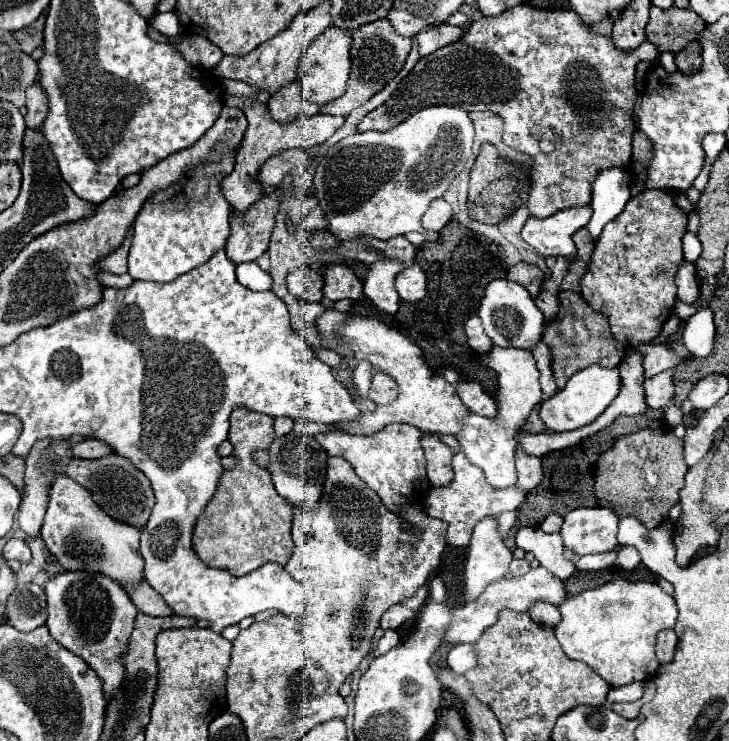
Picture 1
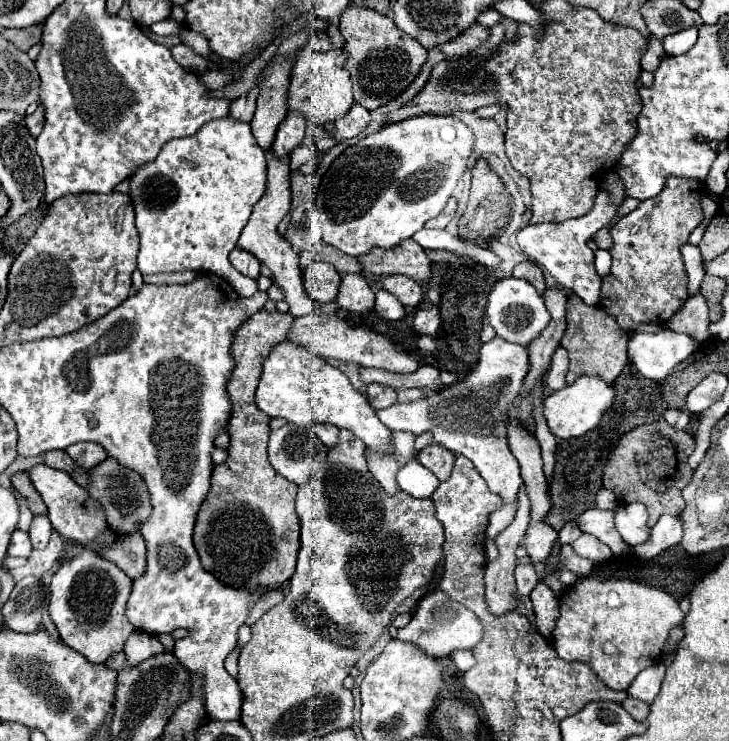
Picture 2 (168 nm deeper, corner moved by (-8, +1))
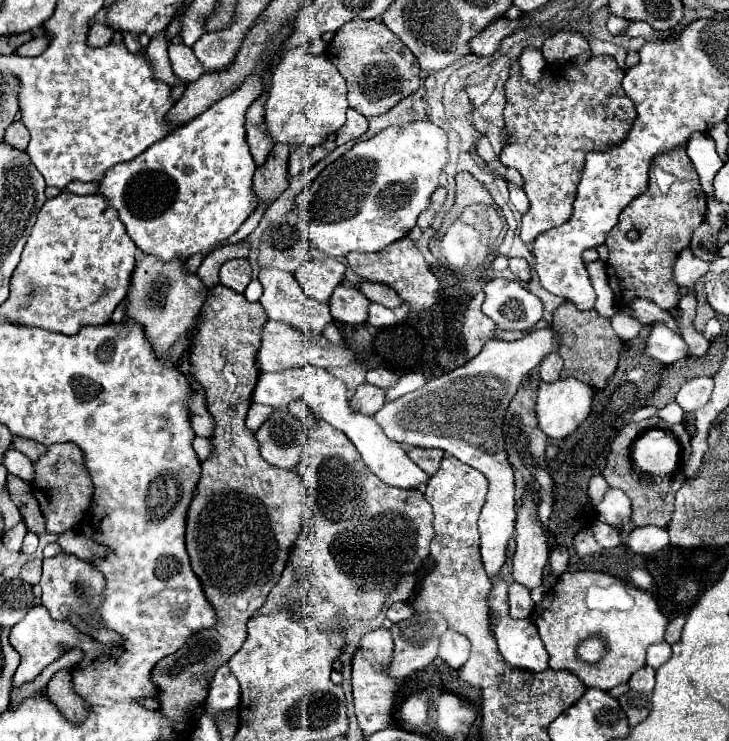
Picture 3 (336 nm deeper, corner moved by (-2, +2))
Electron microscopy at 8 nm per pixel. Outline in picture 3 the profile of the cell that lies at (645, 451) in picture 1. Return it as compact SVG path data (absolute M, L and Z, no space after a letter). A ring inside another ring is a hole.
M654 416L654 418L648 418L648 420L642 420L642 422L634 422L634 424L626 424L620 434L616 436L616 440L612 442L612 450L608 454L608 464L606 468L602 470L602 476L606 478L608 486L612 488L620 488L632 502L632 522L636 526L648 526L648 524L654 524L654 526L668 526L670 522L670 516L672 516L672 510L674 510L674 492L680 490L680 486L684 484L686 476L684 474L668 474L668 476L648 476L646 472L640 472L636 470L636 466L632 464L632 458L630 458L630 452L632 452L632 444L636 442L636 438L640 438L646 430L652 430L652 428L660 428L660 430L670 430L678 444L682 446L684 452L690 452L690 434L684 430L682 424L676 424L676 426L670 426L666 424L662 418Z

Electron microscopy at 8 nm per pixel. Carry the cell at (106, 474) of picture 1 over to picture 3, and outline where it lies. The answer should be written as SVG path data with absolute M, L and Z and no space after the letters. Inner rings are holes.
M14 438L14 448L18 448L32 462L36 462L36 458L44 456L44 452L46 452L44 444L36 444L34 440L22 440L22 438Z

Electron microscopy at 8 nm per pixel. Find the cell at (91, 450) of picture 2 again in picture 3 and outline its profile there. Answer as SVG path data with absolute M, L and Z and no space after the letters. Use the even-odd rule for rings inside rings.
M72 442L54 444L48 446L48 452L34 464L34 468L36 468L36 480L32 482L32 490L46 518L46 530L50 534L62 534L84 518L92 502L94 484L84 462L84 452Z

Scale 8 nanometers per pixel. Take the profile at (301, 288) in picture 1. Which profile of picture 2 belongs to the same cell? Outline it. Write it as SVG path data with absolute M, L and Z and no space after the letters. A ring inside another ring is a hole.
M312 263L304 271L304 285L310 297L318 303L330 303L338 295L340 275L330 263Z

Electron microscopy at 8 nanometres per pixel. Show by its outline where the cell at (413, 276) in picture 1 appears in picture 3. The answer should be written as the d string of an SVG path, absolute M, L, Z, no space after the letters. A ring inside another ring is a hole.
M362 282L360 290L364 292L364 296L370 302L378 302L382 306L388 308L398 308L402 304L400 296L396 296L396 292L392 292L392 288L388 288L386 284L378 284L378 282Z

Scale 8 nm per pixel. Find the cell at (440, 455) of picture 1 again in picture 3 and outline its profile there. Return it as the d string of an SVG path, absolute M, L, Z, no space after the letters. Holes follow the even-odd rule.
M410 448L408 456L412 462L416 462L428 476L434 476L440 468L440 462L444 458L442 450L426 450L426 448Z

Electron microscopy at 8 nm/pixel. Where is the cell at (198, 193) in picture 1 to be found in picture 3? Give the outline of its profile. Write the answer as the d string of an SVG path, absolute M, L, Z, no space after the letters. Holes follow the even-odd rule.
M292 26L282 28L282 32L272 40L268 52L264 54L262 64L254 68L254 74L248 76L248 80L234 94L216 102L188 124L176 128L176 132L170 132L164 140L158 140L134 160L120 162L104 174L100 182L100 194L110 202L110 206L118 210L128 236L134 240L140 252L152 254L162 262L170 262L174 258L188 260L194 254L206 256L216 248L216 244L228 240L252 214L252 208L256 208L256 200L252 200L252 176L256 172L256 164L252 164L252 154L248 152L244 112L264 92L270 57L290 34L290 28Z

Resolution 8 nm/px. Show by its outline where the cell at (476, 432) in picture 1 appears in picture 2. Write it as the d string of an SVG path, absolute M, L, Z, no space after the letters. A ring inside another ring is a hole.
M496 335L492 341L482 345L478 367L468 373L466 379L452 383L438 393L432 393L430 397L412 403L394 403L392 407L376 413L388 429L408 431L416 437L422 433L430 433L434 443L450 449L456 455L464 455L474 463L478 473L488 483L490 491L500 495L502 499L502 505L489 516L486 529L488 541L496 541L496 537L514 521L518 509L518 491L522 487L522 477L520 465L508 447L506 419L514 399L522 391L522 383L528 371L528 349L524 345L504 341Z

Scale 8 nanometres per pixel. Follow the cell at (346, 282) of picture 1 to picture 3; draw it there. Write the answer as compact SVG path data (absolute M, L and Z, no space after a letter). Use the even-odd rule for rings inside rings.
M342 282L330 298L332 318L344 324L362 324L368 318L368 304L370 300L356 286Z

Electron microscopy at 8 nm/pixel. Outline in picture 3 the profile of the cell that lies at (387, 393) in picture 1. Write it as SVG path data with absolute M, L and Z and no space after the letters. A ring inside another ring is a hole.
M360 384L356 394L350 400L350 406L356 412L374 416L384 406L384 402L386 402L386 394L382 388L372 386L372 384Z

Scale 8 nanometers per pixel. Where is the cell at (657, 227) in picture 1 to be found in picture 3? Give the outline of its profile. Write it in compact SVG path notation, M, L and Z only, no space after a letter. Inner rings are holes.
M686 148L656 156L649 170L648 192L624 208L618 224L606 236L610 250L606 272L618 308L626 308L626 304L632 304L636 298L652 300L666 312L678 306L680 288L672 284L672 264L678 252L690 244L694 228L704 220L704 212L706 196L686 156Z

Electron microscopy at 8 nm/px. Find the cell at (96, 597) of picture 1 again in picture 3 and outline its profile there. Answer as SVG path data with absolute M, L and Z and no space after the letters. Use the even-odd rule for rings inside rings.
M60 552L54 558L46 558L44 560L44 572L42 572L42 606L50 612L50 616L54 620L68 620L70 614L78 614L86 620L96 620L96 628L100 628L100 616L98 616L98 608L100 608L100 600L104 598L104 576L100 576L100 572L96 572L96 568L92 568L92 564L64 554Z

